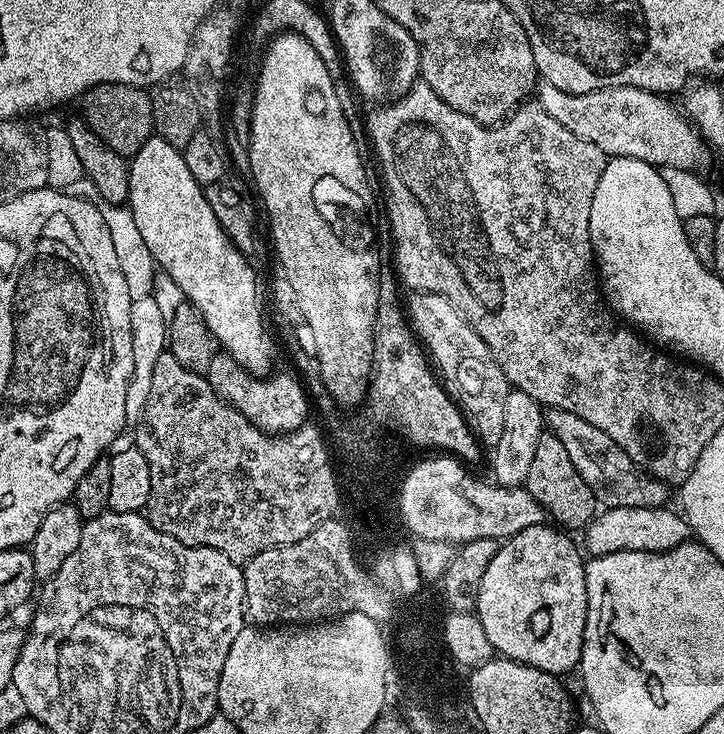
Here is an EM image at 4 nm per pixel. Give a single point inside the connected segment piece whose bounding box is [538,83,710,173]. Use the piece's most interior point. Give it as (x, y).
(625, 121)

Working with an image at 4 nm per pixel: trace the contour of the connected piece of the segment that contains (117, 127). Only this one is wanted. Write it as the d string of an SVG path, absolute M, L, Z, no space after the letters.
M95 84L82 97L82 118L119 156L131 158L146 146L154 134L152 126L152 98L143 87L135 84Z

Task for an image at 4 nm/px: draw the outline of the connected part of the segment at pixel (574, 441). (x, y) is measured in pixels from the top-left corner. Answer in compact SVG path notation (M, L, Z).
M549 408L546 412L546 428L551 435L562 442L570 462L574 462L574 470L582 474L582 482L590 486L597 505L604 508L617 508L618 506L646 506L647 508L663 508L669 503L669 485L662 480L656 480L651 474L637 466L610 438L610 434L598 430L586 418L578 418L578 414L570 414L561 408Z

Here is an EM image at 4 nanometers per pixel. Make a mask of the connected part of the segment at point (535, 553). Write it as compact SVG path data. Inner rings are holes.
M544 524L530 526L497 547L494 558L490 558L490 566L486 566L486 574L482 574L474 615L482 622L486 638L490 638L493 649L501 657L516 660L526 666L534 666L560 678L563 677L563 672L568 672L571 668L573 671L579 665L584 645L588 613L584 573L586 560L578 544L576 549L575 542L568 537L571 535L565 534L557 527L548 527Z

